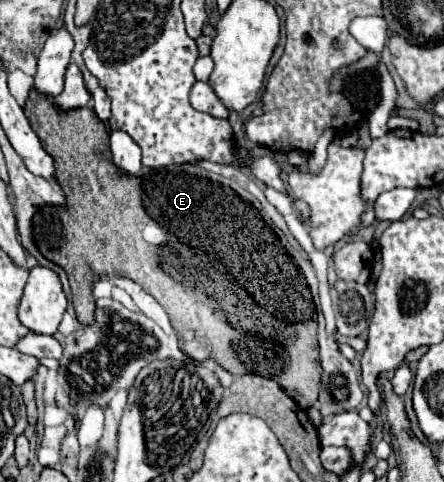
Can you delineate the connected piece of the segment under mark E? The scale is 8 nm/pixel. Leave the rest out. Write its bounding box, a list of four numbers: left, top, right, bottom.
[25,88,321,408]

